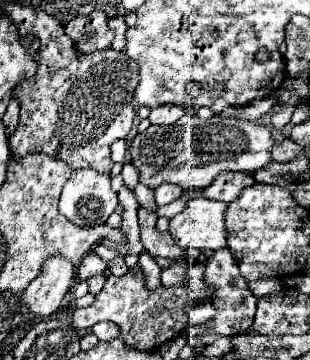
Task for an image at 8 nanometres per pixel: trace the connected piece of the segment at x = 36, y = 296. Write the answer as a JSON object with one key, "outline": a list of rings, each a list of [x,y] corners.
{"outline":[[[51,255],[43,261],[41,273],[23,291],[23,305],[39,317],[49,317],[61,305],[63,295],[75,281],[75,267],[63,255]]]}

